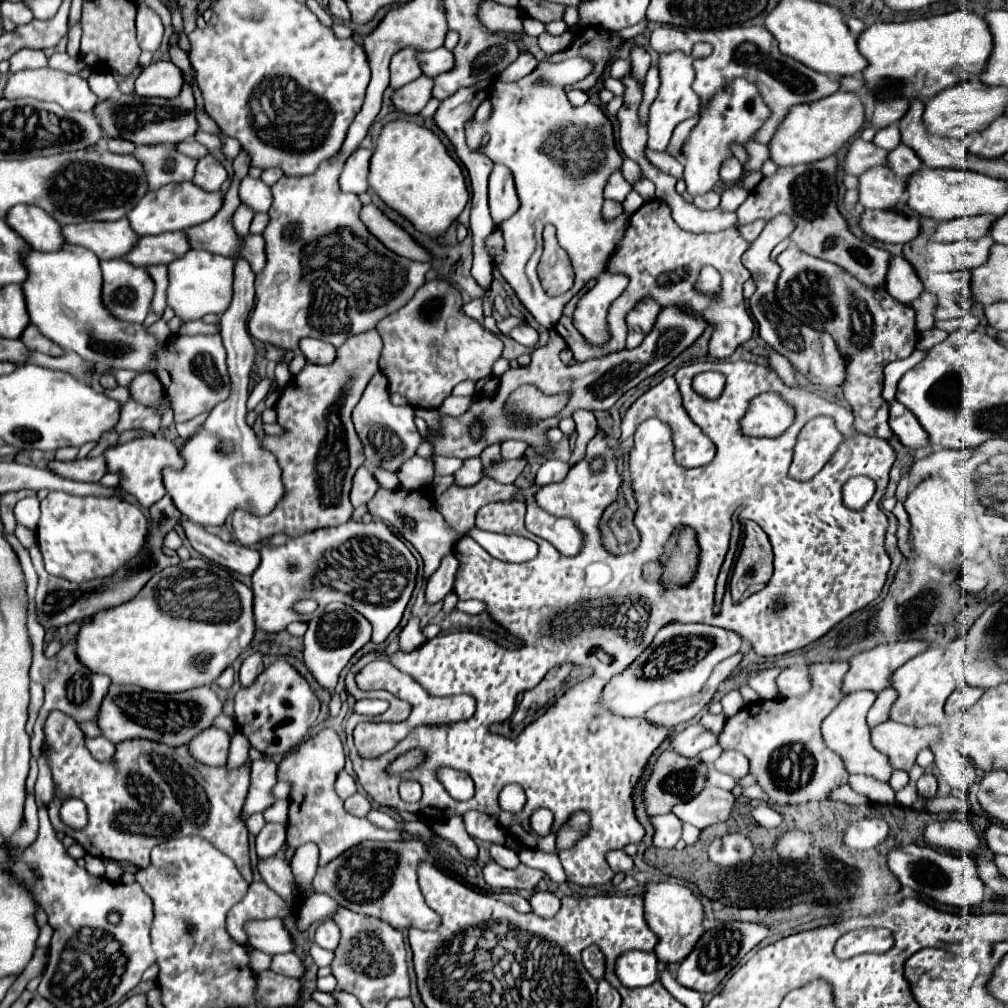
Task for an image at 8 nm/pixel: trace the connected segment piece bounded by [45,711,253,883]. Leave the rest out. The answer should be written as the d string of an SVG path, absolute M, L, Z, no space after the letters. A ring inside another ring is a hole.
M59 711L49 713L45 721L45 741L49 747L49 765L53 771L53 781L59 793L63 797L79 797L87 805L87 813L89 813L87 827L77 833L61 823L59 801L53 799L47 805L51 825L55 831L61 831L73 837L77 843L81 843L89 855L103 857L103 859L127 859L137 867L147 867L149 853L155 845L169 841L169 837L175 839L175 837L185 837L185 835L197 835L209 841L227 857L231 857L247 883L253 881L253 873L249 865L249 845L247 845L249 831L245 827L245 821L241 819L245 797L249 791L251 759L245 765L229 771L227 767L199 765L199 761L191 757L189 745L171 747L171 745L163 745L155 741L131 739L131 741L123 741L115 745L115 755L111 761L99 763L91 757L91 753L83 745L83 731L77 727L77 723Z

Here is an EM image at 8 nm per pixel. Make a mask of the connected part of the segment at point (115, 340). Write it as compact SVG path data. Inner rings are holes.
M65 245L61 251L55 253L39 253L33 251L25 257L25 265L29 269L29 279L23 283L23 291L27 297L27 309L31 315L31 323L39 327L39 331L61 345L65 351L75 351L87 363L95 363L101 367L111 369L131 369L137 373L153 373L159 381L163 391L171 397L175 423L189 421L205 411L211 411L217 403L225 401L231 391L231 379L227 373L227 355L221 341L221 335L173 335L171 343L157 343L157 337L149 333L145 325L131 325L127 321L119 321L113 317L101 299L103 275L99 269L99 259L95 253L77 247Z

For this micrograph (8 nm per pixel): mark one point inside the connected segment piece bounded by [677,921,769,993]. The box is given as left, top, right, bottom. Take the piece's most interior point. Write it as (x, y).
(719, 950)

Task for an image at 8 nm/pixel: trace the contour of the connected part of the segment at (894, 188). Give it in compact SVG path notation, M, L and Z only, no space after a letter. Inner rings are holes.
M873 167L859 175L859 203L865 209L891 209L905 199L907 185L889 167Z

